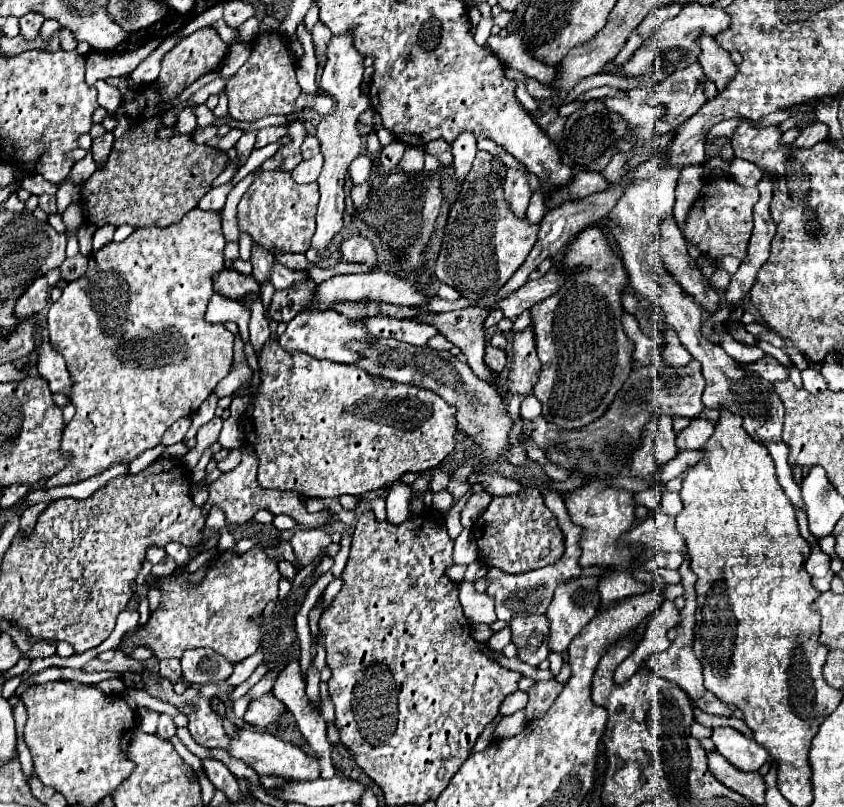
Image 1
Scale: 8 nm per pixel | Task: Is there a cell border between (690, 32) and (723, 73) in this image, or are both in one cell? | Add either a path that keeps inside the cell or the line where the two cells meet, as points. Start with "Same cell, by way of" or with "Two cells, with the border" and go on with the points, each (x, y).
Two cells, with the border (698, 61), (699, 55), (701, 54), (701, 46), (700, 44), (698, 44), (698, 40), (700, 40), (702, 36), (709, 36), (715, 38)

